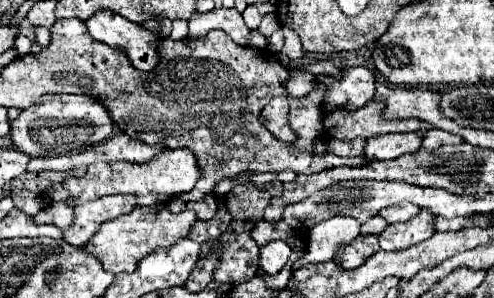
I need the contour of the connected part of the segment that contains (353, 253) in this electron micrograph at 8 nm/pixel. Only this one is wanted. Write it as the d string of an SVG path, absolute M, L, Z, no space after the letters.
M359 236L353 242L349 242L335 256L335 260L339 262L344 270L353 270L353 268L359 268L361 264L365 264L365 260L369 256L373 256L373 252L377 252L377 250L379 250L377 236Z

